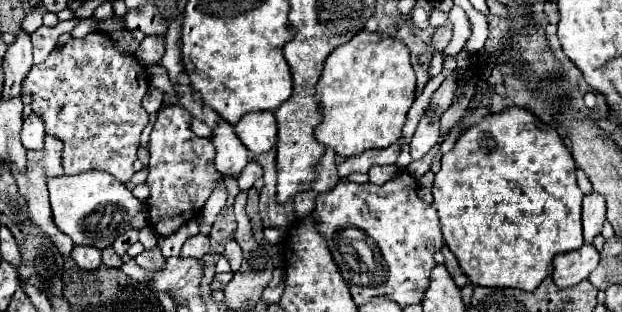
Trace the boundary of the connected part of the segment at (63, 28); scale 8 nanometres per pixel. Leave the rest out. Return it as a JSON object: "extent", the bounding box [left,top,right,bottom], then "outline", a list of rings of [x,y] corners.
{"extent":[32,19,78,65],"outline":[[[70,19],[70,21],[62,21],[56,27],[40,27],[34,35],[32,35],[32,45],[34,45],[34,65],[40,65],[42,61],[48,59],[48,55],[54,51],[56,47],[56,39],[62,33],[70,33],[74,29],[74,25],[78,23],[78,19]]]}

